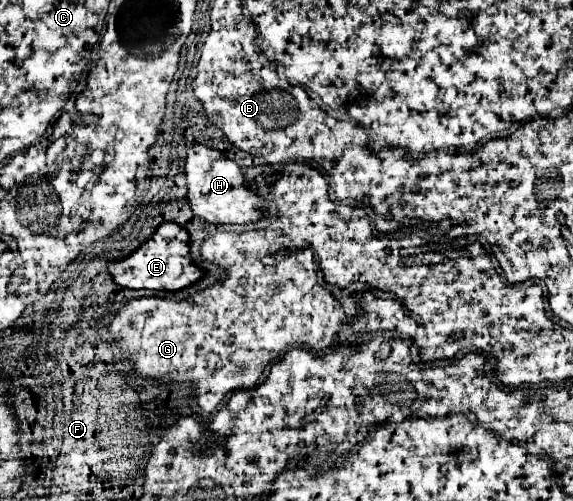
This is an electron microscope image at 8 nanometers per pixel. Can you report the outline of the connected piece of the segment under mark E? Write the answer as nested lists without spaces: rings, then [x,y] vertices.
[[[161,223],[151,239],[139,245],[131,255],[111,261],[109,273],[113,281],[127,289],[155,289],[155,291],[177,291],[189,287],[201,279],[201,271],[191,263],[189,257],[189,235],[177,223]]]

